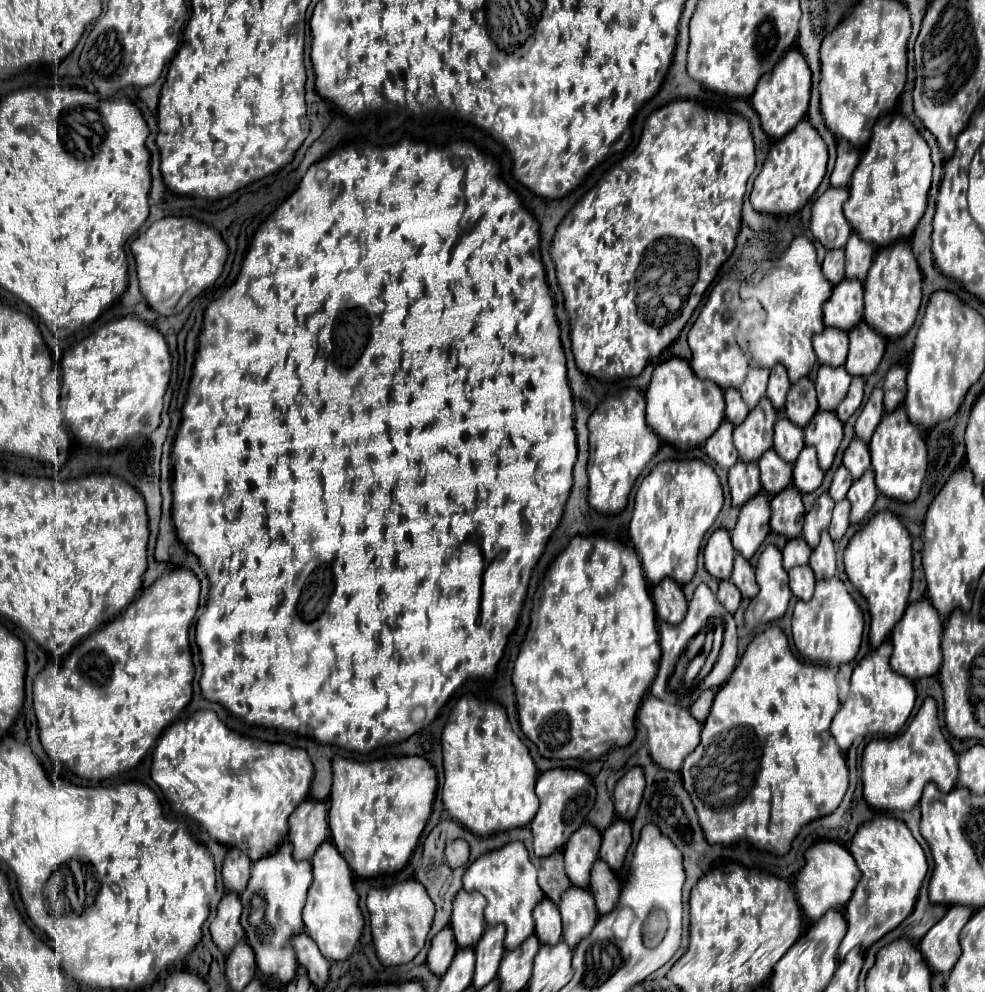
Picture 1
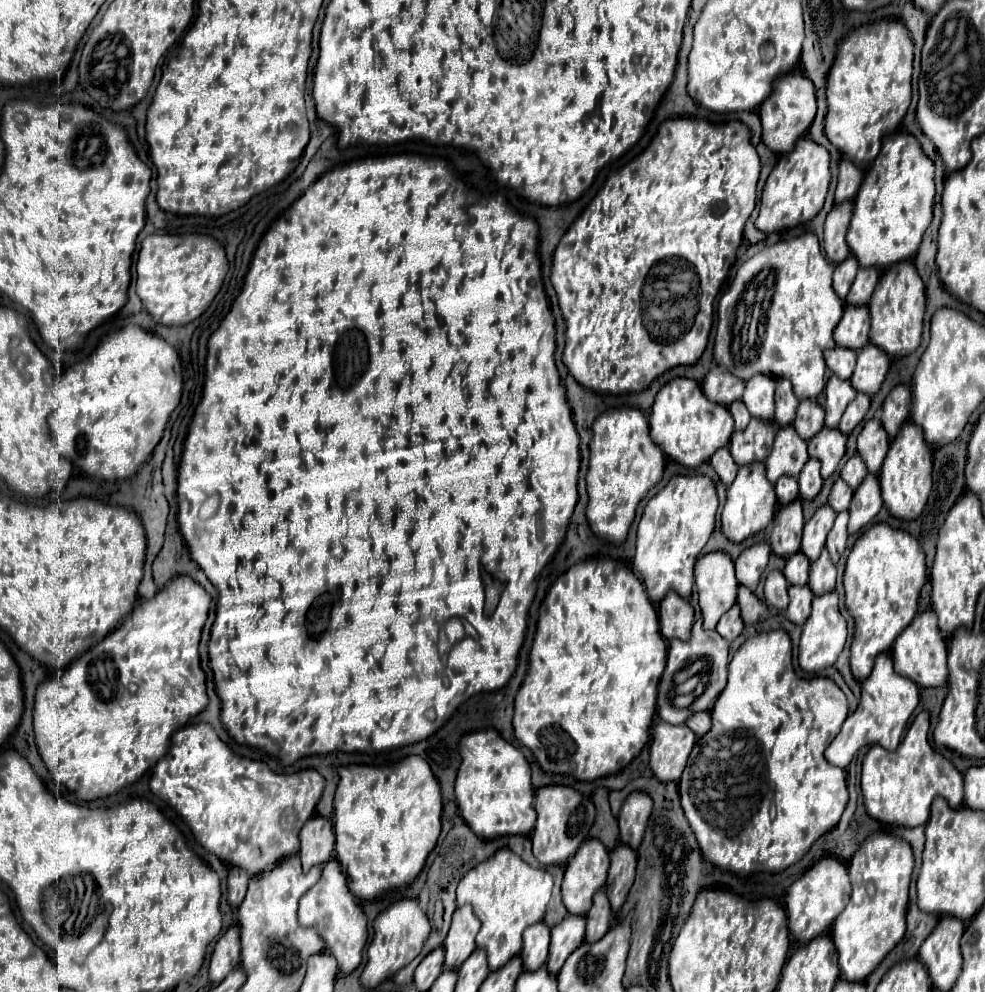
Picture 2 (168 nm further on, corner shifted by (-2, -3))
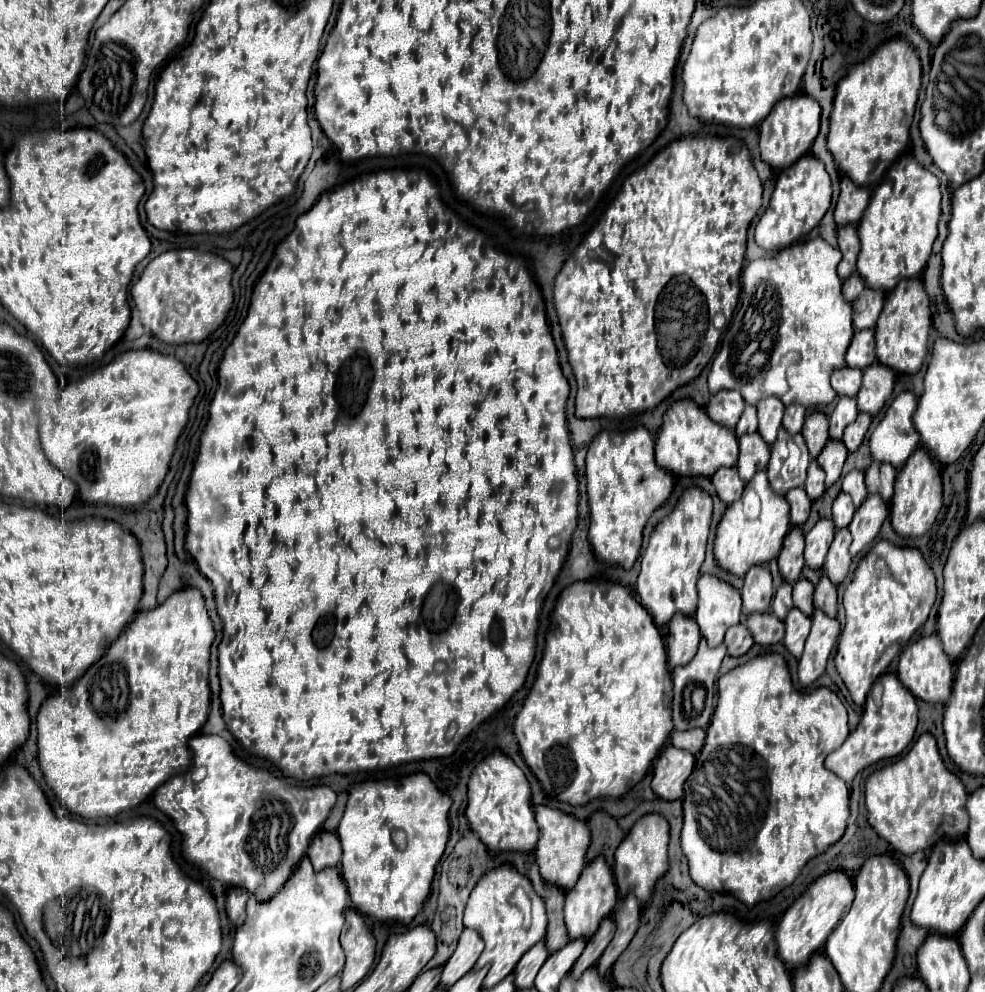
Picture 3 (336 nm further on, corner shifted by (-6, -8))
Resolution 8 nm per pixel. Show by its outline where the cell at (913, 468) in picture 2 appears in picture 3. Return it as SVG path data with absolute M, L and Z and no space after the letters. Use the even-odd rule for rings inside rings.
M920 446L910 454L906 464L896 474L894 496L890 502L892 526L900 536L922 536L934 524L940 506L942 506L940 468L932 462L928 450Z

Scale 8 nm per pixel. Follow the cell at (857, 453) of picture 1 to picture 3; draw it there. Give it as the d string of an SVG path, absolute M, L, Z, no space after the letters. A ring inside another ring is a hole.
M850 470L844 480L842 480L842 490L852 496L852 502L856 506L862 504L862 500L868 496L868 490L864 486L864 472L860 470Z

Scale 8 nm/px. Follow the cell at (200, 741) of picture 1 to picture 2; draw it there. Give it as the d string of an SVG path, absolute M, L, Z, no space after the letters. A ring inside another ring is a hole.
M196 723L182 727L172 735L168 755L162 757L152 769L150 789L164 803L178 809L192 829L194 839L206 851L214 853L222 863L242 867L250 877L258 877L278 865L284 857L298 853L298 831L314 815L324 793L324 783L324 777L314 769L292 775L272 773L266 763L236 755L226 743L220 741L212 725Z

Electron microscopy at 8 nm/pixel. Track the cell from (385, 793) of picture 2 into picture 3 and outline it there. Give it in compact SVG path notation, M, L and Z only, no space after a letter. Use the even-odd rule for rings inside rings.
M414 772L398 782L360 782L350 788L346 812L336 832L342 844L342 878L352 906L360 914L408 924L420 912L450 834L450 806L452 798L438 792L424 772ZM394 830L406 832L404 850L392 842Z

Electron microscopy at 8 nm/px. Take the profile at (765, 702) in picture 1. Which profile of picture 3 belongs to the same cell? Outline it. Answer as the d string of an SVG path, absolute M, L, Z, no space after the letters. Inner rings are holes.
M760 654L754 660L748 660L746 664L726 672L724 676L720 676L720 680L718 680L718 706L714 710L712 724L708 726L708 736L706 736L704 748L696 756L694 770L692 770L690 778L684 784L682 848L684 848L684 854L686 854L688 862L690 862L692 880L698 886L706 888L706 890L732 892L746 906L754 906L756 902L768 900L770 896L778 894L782 888L790 886L794 882L794 878L798 876L798 872L802 870L802 866L810 858L822 854L826 848L836 844L846 832L846 820L850 816L850 808L848 808L850 792L848 792L848 786L846 786L844 780L840 780L836 774L832 774L830 770L824 768L824 758L832 750L836 750L842 744L842 740L846 740L848 732L850 732L850 728L848 728L848 712L846 712L842 700L826 686L816 688L816 690L806 692L806 694L794 690L790 670L788 670L788 664L786 664L782 654Z

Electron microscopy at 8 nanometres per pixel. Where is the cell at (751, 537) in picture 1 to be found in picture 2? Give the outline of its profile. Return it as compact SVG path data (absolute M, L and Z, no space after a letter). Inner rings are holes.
M766 541L746 549L734 563L738 585L744 585L750 591L756 591L760 575L768 565L768 557L770 557L770 545Z

